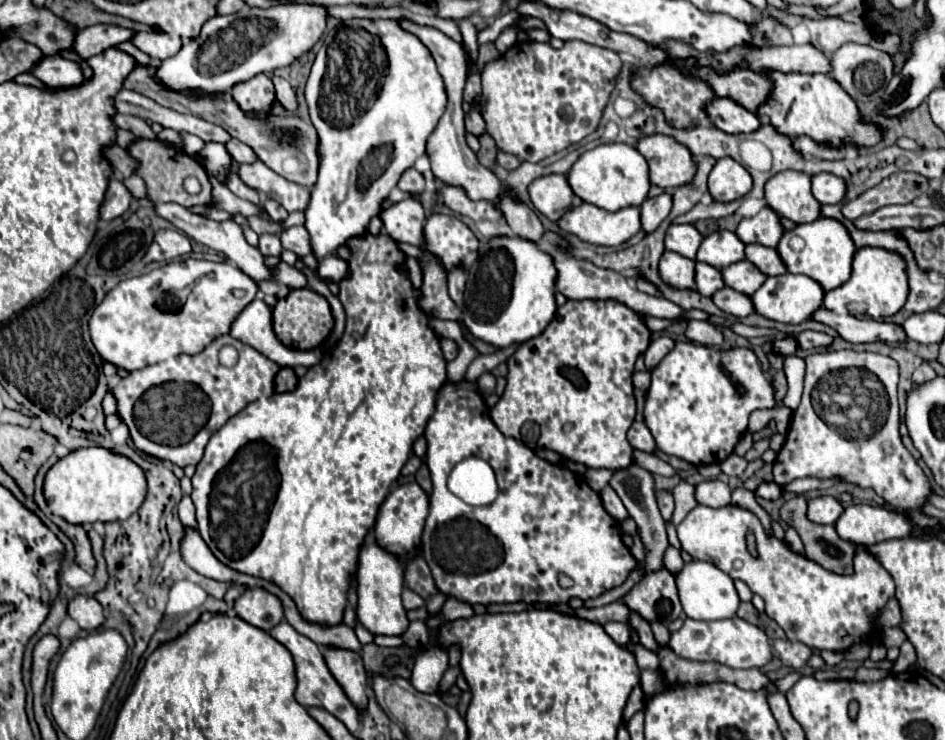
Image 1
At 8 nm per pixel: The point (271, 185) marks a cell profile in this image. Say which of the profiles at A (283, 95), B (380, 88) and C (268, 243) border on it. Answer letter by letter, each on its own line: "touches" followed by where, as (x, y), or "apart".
A: apart
B: touches (309, 199)
C: apart

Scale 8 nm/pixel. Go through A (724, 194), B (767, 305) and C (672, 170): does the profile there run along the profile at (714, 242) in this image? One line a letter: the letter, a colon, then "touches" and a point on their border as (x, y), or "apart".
A: apart
B: apart
C: apart

